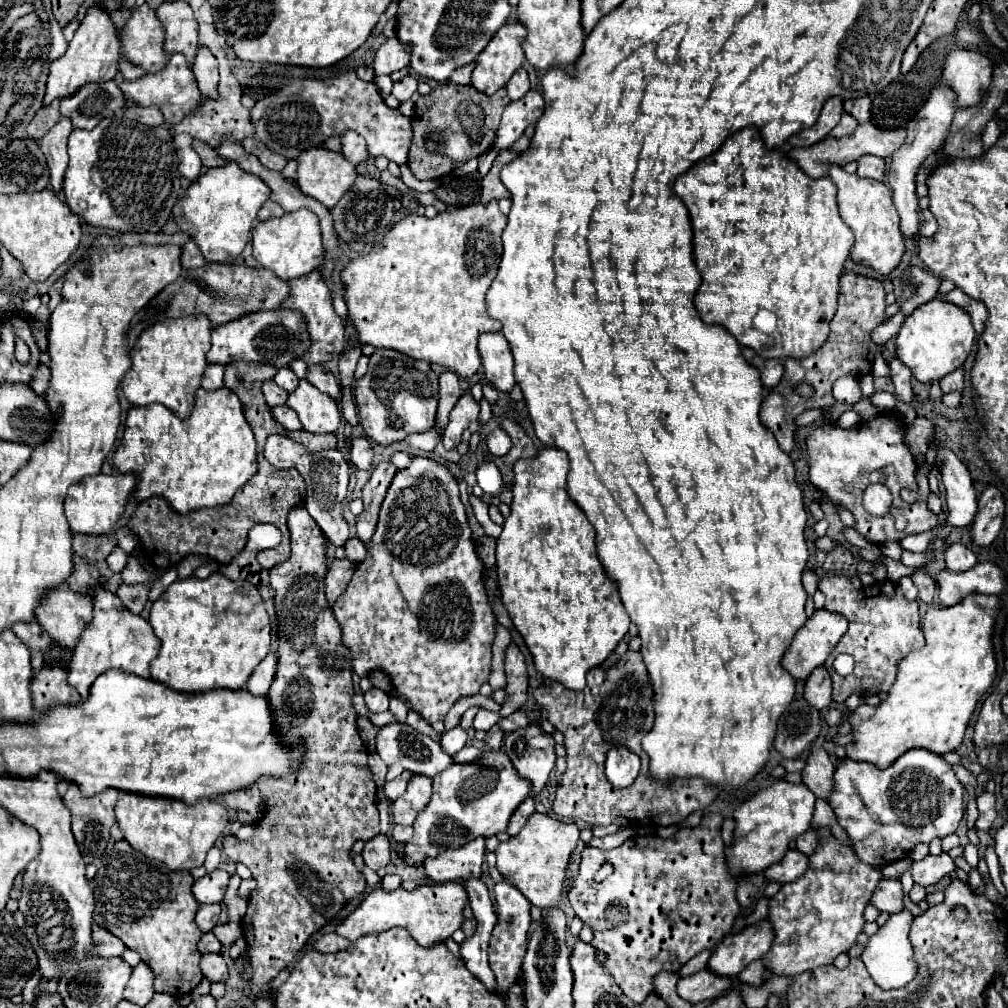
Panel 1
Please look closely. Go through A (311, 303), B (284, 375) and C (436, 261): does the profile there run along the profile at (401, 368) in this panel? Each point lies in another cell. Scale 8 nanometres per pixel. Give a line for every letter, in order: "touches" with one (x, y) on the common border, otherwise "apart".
A: apart
B: apart
C: touches (405, 354)

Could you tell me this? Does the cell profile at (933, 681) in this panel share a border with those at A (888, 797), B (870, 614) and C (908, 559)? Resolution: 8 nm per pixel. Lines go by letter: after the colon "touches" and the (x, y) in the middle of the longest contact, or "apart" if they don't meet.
A: touches (896, 758)
B: touches (910, 652)
C: apart

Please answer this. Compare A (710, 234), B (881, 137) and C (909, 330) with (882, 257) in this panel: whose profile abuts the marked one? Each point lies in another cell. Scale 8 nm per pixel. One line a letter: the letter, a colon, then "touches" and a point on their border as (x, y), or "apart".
A: touches (840, 214)
B: touches (833, 163)
C: apart

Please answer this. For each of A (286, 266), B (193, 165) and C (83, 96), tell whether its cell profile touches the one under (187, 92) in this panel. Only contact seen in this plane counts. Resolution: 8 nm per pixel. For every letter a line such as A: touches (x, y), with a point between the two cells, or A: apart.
A: apart
B: apart
C: touches (122, 91)

